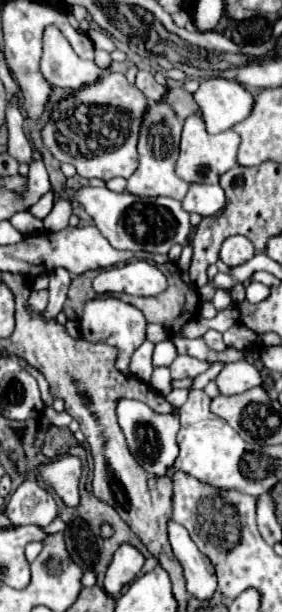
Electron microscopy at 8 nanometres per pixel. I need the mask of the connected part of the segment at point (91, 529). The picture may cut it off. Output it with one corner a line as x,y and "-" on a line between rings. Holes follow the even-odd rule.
85,494
81,496
81,502
75,506
75,508
69,508
65,504
61,504
61,512
59,512
59,518
67,524
65,528
65,540
67,540
67,552
71,556
71,560
75,560
75,564
79,564
83,570
93,570
97,574
97,586
101,586
103,582
103,576
105,576
105,570
107,566
111,564
111,558
115,554
115,550
121,546
121,544
131,544
135,546
143,556
145,556
145,566
143,566
143,574
153,570
157,566
157,560
147,552
147,548
143,546
143,542
131,532
131,528
121,520
121,516
105,502
101,502
99,498
95,498
93,494
-
107,522
111,524
113,528
113,536
111,538
101,538
99,534
99,528
101,524

